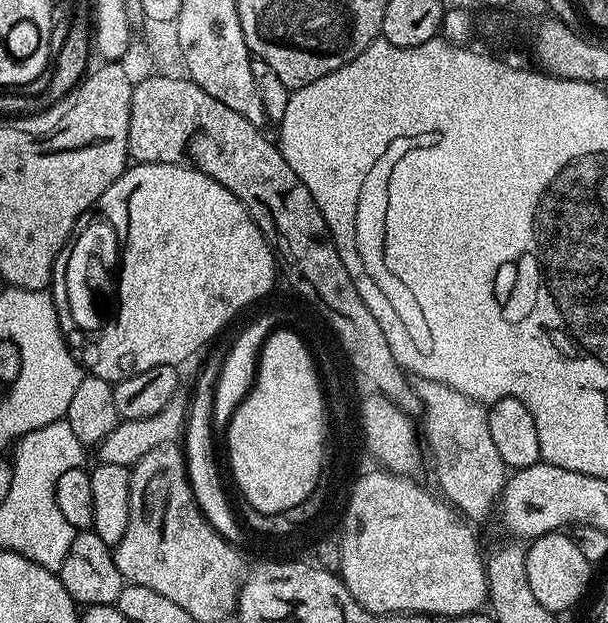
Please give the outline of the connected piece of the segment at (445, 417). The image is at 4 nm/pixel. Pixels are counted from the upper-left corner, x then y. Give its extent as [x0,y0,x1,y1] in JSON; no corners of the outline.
[414,379,508,524]

